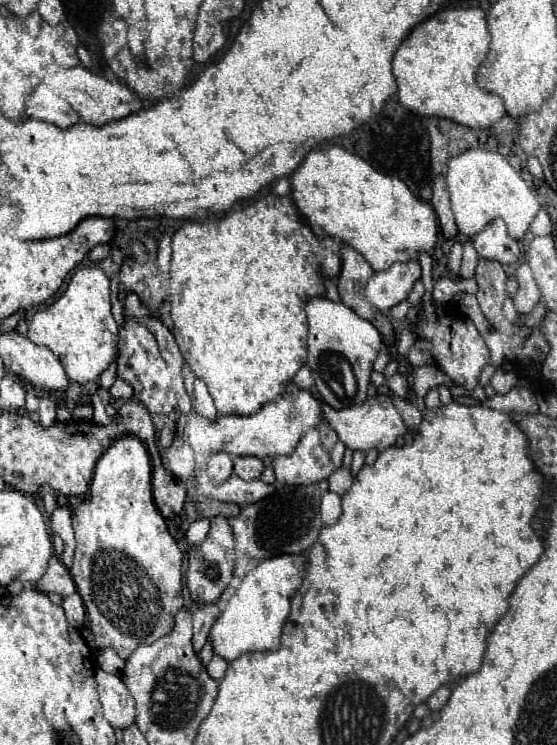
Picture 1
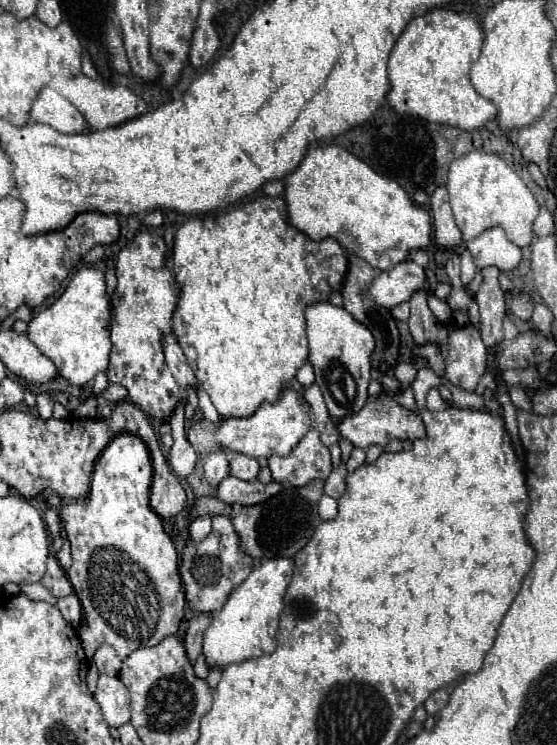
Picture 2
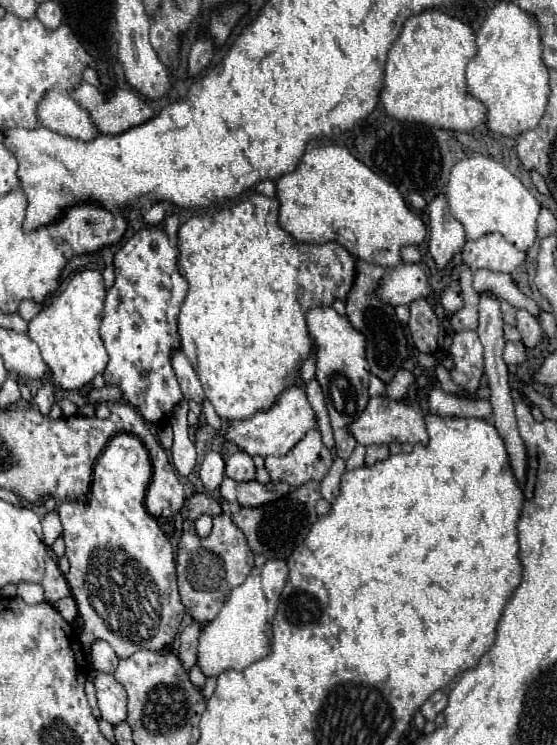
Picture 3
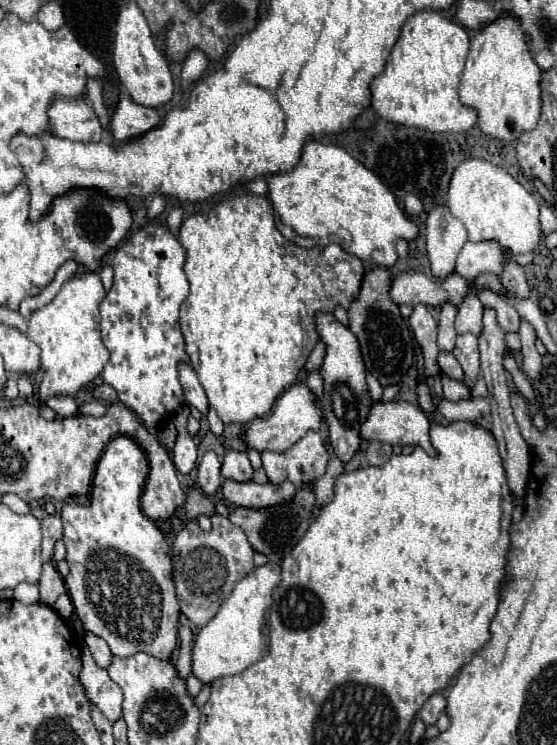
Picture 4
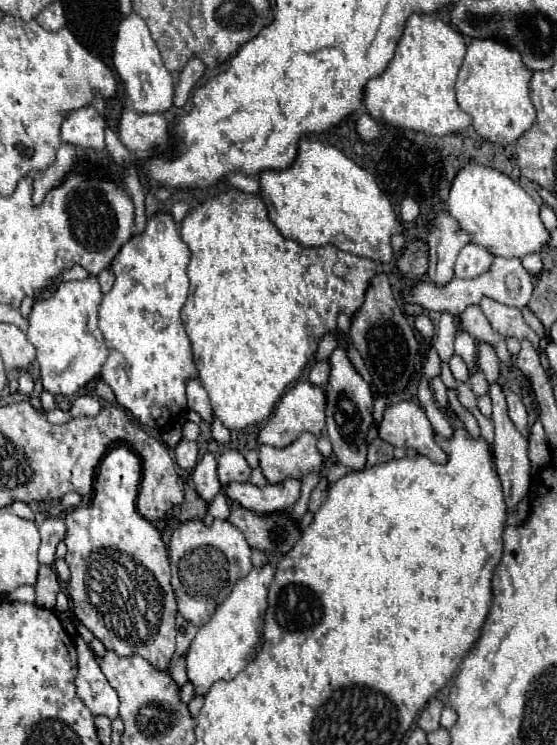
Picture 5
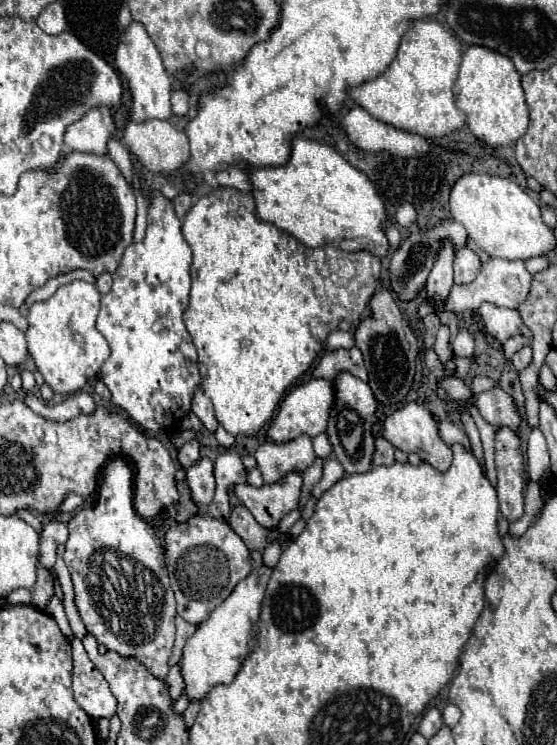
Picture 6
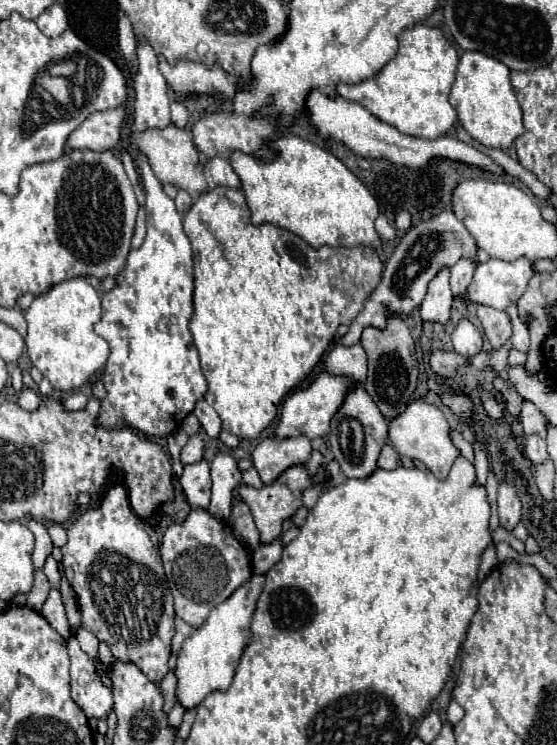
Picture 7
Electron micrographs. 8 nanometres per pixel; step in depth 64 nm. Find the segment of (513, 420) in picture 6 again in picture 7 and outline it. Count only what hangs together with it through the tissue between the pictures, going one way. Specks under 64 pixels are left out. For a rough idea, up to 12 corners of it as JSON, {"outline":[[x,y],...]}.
{"outline":[[482,392],[484,410],[490,418],[500,418],[504,406],[492,396]]}

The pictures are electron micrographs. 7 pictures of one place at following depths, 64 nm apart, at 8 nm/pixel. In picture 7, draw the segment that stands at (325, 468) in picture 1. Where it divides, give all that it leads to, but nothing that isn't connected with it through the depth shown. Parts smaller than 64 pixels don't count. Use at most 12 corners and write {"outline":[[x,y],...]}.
{"outline":[[306,436],[266,438],[252,462],[264,484],[288,466],[304,464],[312,446]]}

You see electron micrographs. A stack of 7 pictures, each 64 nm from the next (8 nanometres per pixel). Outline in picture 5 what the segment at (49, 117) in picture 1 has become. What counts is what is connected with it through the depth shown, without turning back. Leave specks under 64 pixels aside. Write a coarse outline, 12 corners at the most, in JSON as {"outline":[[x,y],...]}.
{"outline":[[94,106],[74,110],[62,142],[104,150],[106,118]]}

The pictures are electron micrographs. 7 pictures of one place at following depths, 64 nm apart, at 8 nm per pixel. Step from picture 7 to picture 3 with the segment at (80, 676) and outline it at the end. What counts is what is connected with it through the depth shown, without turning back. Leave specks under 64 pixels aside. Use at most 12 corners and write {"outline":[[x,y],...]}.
{"outline":[[94,670],[100,714],[106,722],[126,720],[126,694],[112,674]]}

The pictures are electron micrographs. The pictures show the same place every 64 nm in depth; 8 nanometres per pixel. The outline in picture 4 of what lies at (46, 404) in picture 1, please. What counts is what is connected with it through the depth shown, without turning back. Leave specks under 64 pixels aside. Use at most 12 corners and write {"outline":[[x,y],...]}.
{"outline":[[100,276],[70,278],[36,310],[40,400],[100,376]]}

